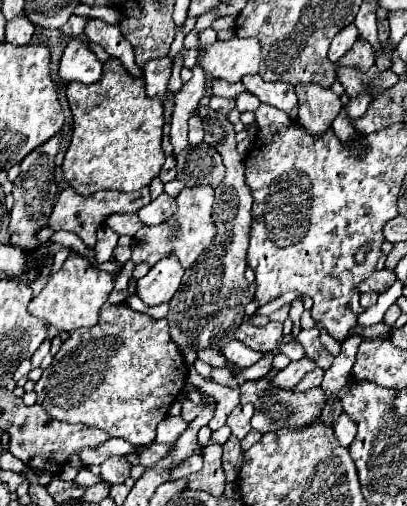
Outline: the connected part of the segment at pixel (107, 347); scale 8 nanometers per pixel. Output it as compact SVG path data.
M105 303L99 313L99 323L71 333L71 337L55 353L51 365L35 383L37 403L55 419L85 423L109 433L111 437L121 437L135 445L149 445L155 439L157 423L169 413L171 403L179 397L187 381L187 363L179 351L177 365L177 351L179 347L169 339L167 319L153 319L145 313L137 313L125 303Z

